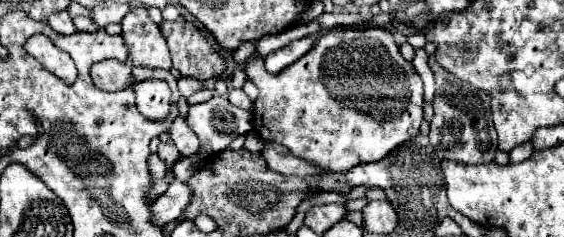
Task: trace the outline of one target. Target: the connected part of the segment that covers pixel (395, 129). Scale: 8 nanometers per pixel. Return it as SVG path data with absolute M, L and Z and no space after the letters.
M334 28L316 42L310 54L304 54L298 62L290 64L276 76L266 72L262 58L248 62L244 70L248 80L252 80L260 90L258 106L254 102L254 124L262 124L266 128L266 138L270 142L282 144L294 156L314 162L330 172L348 172L358 164L384 158L396 146L414 138L424 118L422 78L414 66L402 58L392 34L386 28Z

